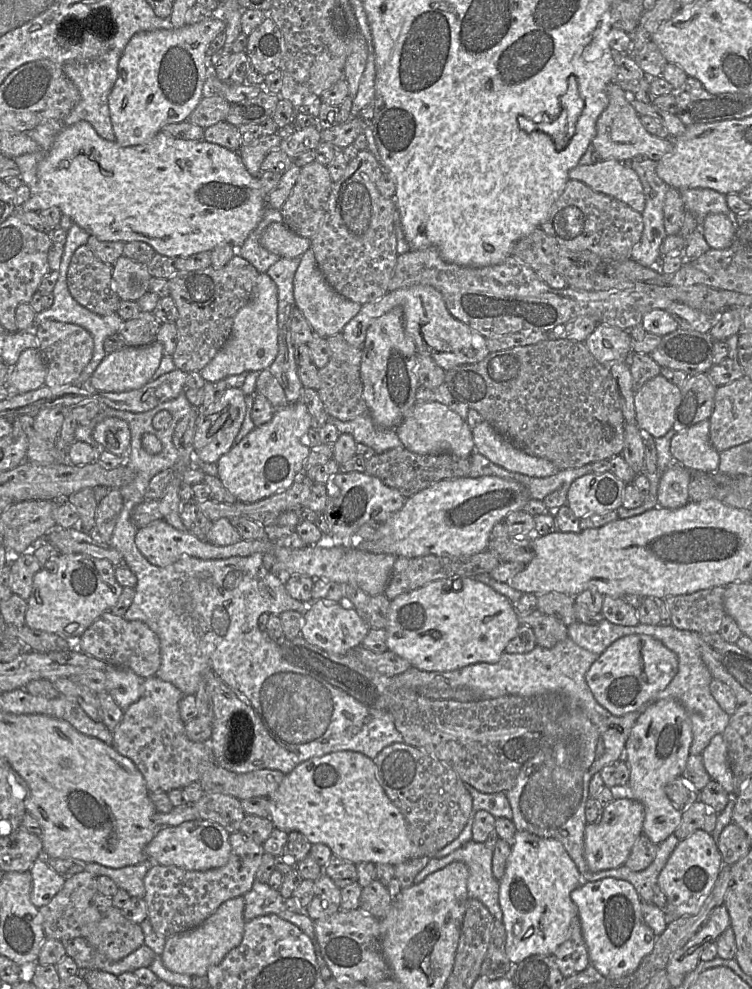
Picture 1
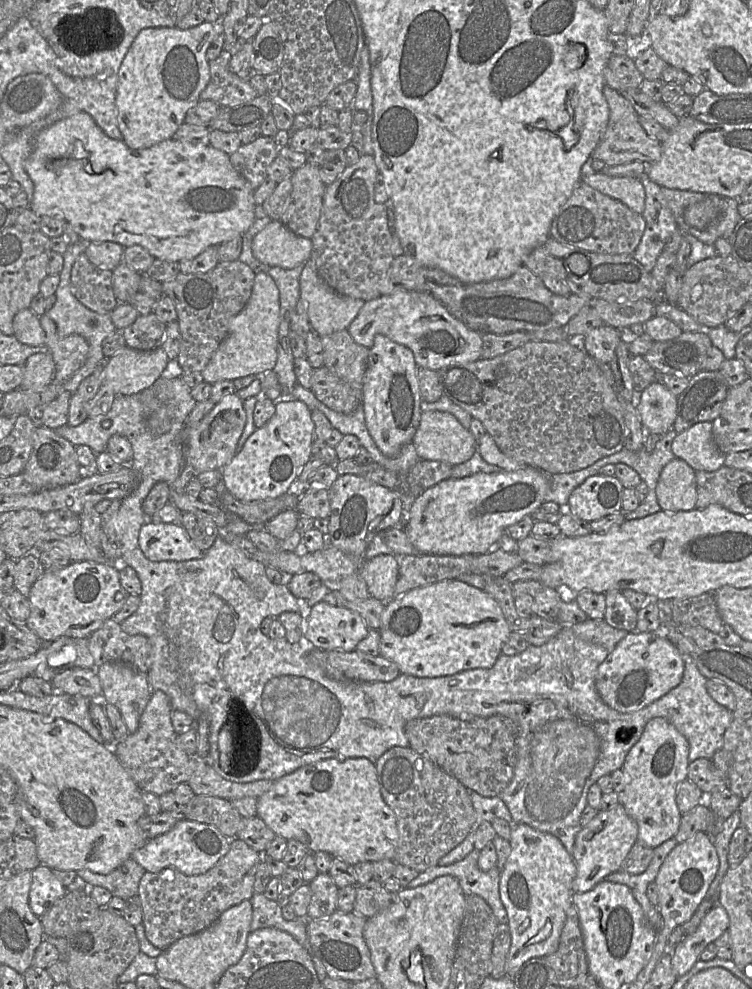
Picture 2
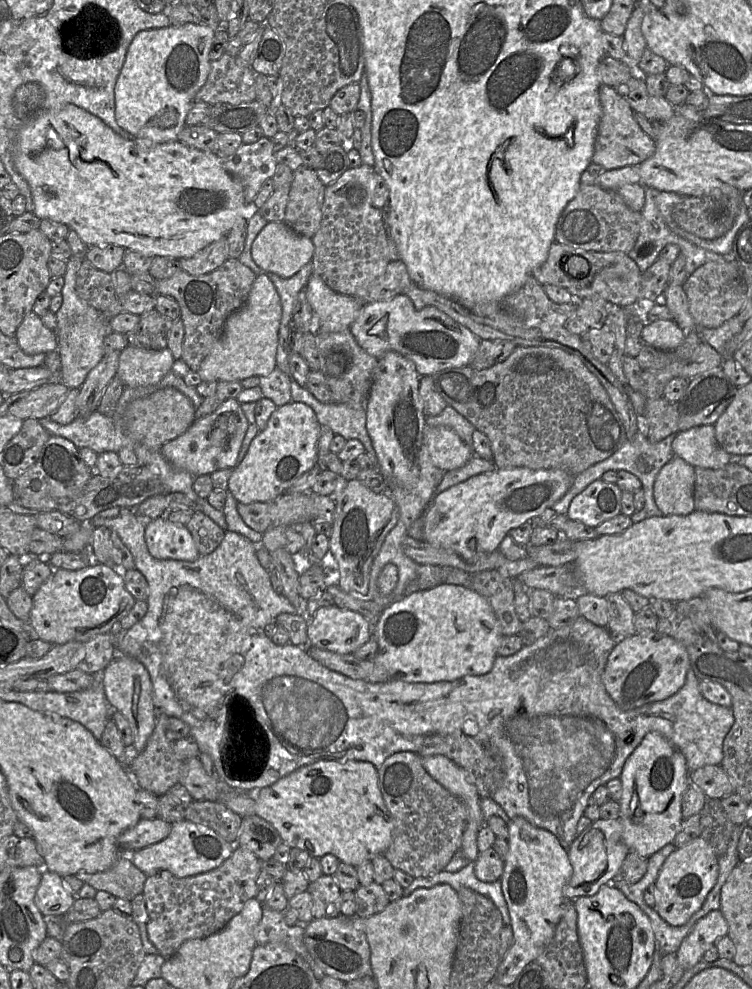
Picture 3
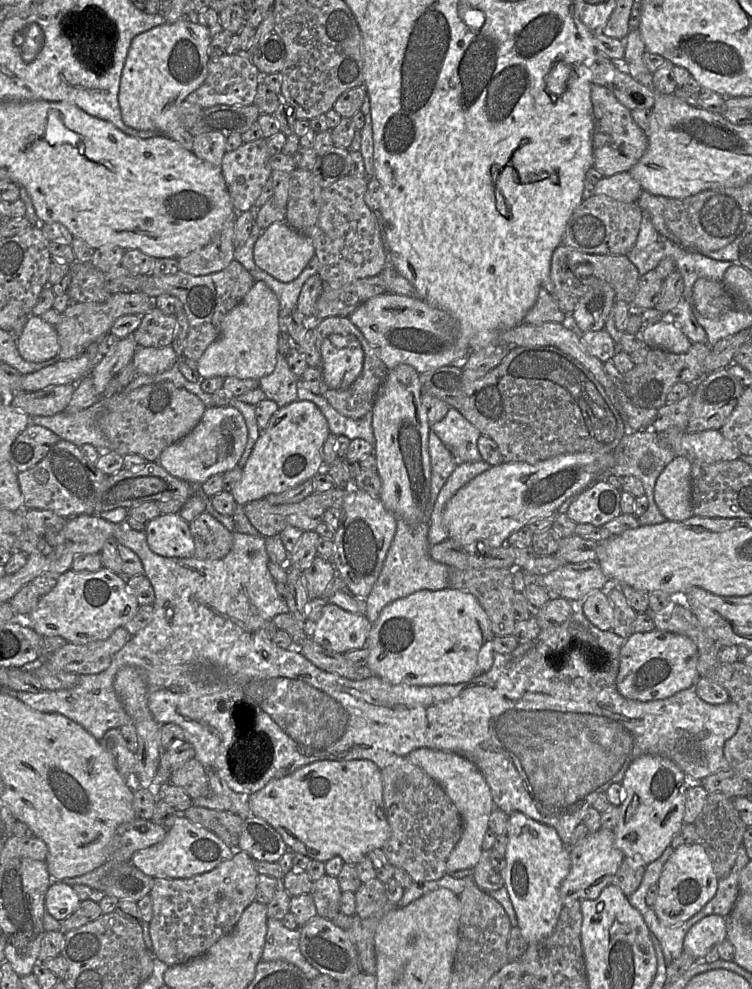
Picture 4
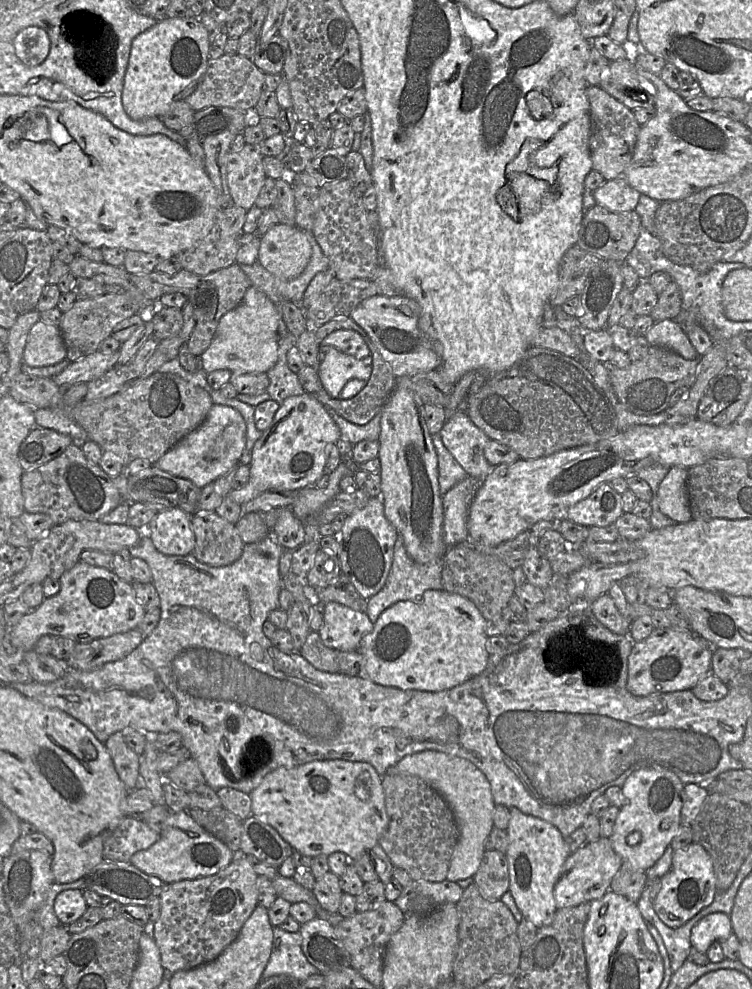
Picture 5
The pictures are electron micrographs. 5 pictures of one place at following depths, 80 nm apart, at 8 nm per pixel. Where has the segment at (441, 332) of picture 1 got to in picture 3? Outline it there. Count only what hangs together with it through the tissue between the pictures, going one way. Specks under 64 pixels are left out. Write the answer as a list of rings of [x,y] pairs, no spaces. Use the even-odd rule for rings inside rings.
[[[404,294],[363,304],[349,329],[357,343],[370,355],[380,359],[388,351],[398,352],[414,362],[420,376],[469,365],[481,341],[471,330],[443,311],[434,306],[416,308]]]

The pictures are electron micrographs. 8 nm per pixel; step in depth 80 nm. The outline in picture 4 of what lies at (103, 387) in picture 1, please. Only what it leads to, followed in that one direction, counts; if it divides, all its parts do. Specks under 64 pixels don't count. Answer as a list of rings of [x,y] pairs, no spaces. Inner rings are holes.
[[[171,345],[154,348],[137,346],[132,363],[138,375],[155,375],[162,373],[176,364],[178,355]]]

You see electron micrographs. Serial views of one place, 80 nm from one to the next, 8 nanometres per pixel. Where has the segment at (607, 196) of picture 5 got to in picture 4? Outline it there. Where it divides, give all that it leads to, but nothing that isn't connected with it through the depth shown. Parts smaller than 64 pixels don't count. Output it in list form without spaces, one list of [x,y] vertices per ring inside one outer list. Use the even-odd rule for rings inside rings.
[[[620,172],[601,178],[595,184],[594,194],[604,194],[620,202],[633,203],[637,202],[642,190],[629,172]]]

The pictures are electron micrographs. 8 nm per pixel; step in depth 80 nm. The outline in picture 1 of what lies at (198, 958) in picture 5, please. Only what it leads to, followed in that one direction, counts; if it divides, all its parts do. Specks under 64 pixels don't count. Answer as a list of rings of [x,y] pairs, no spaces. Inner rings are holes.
[[[240,830],[230,834],[231,854],[228,862],[219,868],[206,871],[190,871],[176,866],[154,864],[144,878],[145,895],[148,919],[153,930],[168,938],[178,933],[192,930],[201,925],[225,901],[244,896],[253,886],[256,872],[264,855],[263,845],[257,844]]]

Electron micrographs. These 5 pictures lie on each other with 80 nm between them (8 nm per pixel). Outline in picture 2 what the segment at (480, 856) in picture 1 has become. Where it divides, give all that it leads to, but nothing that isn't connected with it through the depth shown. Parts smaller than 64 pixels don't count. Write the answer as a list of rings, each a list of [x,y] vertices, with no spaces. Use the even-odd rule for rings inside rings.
[[[472,850],[463,860],[450,865],[437,865],[425,870],[413,879],[407,888],[415,888],[443,875],[451,875],[458,879],[465,894],[482,897],[491,907],[499,923],[508,925],[506,909],[500,897],[501,870],[495,866],[487,872],[478,867],[481,850]]]

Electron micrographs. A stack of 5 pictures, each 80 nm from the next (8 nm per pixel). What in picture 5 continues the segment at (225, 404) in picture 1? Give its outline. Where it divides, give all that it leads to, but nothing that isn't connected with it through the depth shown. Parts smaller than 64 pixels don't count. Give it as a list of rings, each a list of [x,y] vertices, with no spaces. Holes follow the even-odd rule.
[[[214,404],[204,422],[194,431],[184,436],[177,444],[168,450],[156,463],[159,469],[179,478],[191,481],[200,489],[205,487],[230,469],[240,464],[240,457],[247,441],[246,423],[242,415],[231,406]]]

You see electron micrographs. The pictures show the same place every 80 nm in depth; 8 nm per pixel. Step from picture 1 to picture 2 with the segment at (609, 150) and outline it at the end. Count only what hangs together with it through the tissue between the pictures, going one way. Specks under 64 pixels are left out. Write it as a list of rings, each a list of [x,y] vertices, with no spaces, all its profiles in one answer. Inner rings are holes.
[[[607,85],[603,88],[603,95],[609,107],[609,119],[600,141],[590,156],[603,161],[608,167],[632,161],[645,164],[657,161],[662,154],[662,143],[645,132],[630,102],[620,92]]]

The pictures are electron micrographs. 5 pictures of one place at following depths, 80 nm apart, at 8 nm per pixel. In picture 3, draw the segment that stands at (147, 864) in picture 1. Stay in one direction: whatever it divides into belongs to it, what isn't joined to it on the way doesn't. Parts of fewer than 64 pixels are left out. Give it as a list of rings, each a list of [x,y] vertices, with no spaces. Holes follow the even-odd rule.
[[[124,852],[120,853],[117,862],[106,871],[93,874],[79,872],[74,876],[97,891],[106,891],[116,898],[129,901],[143,892],[147,878],[147,875],[133,864],[130,855]]]

